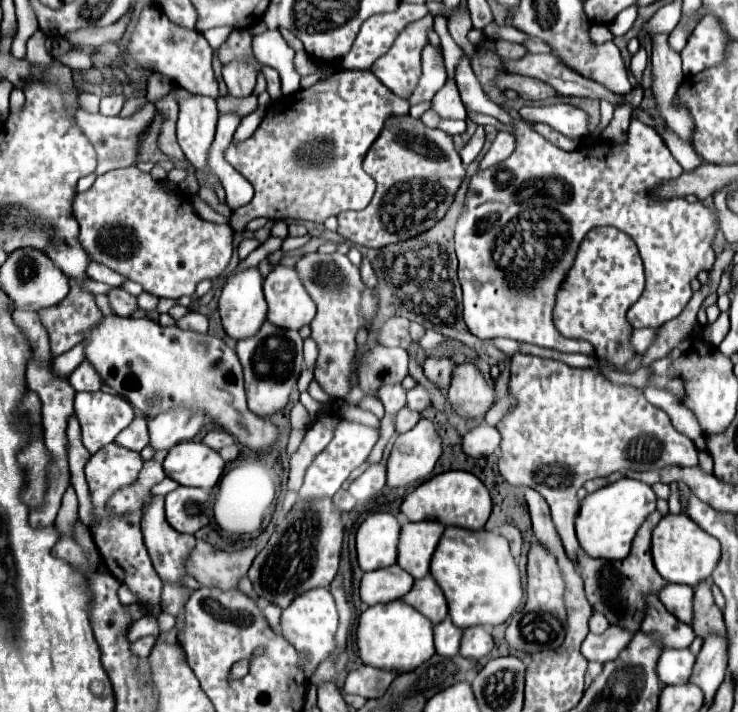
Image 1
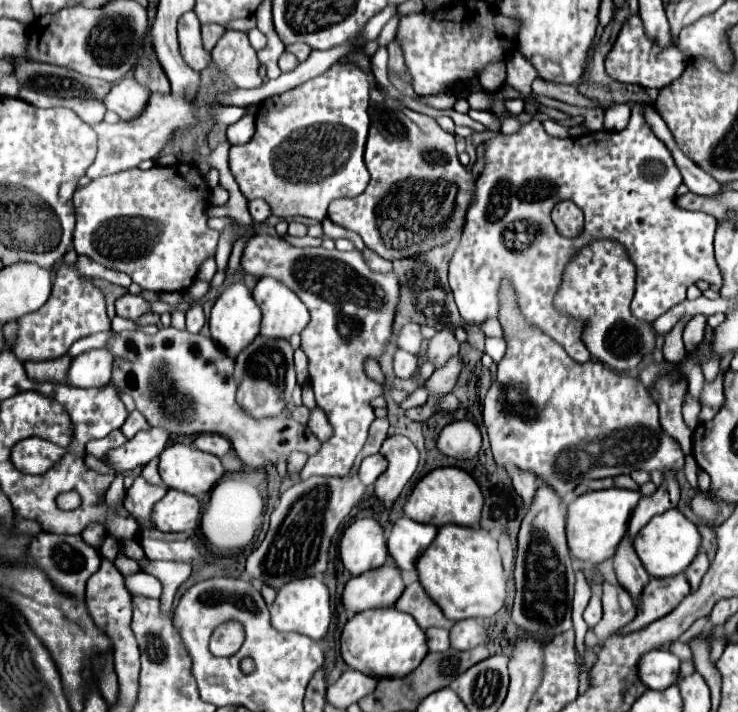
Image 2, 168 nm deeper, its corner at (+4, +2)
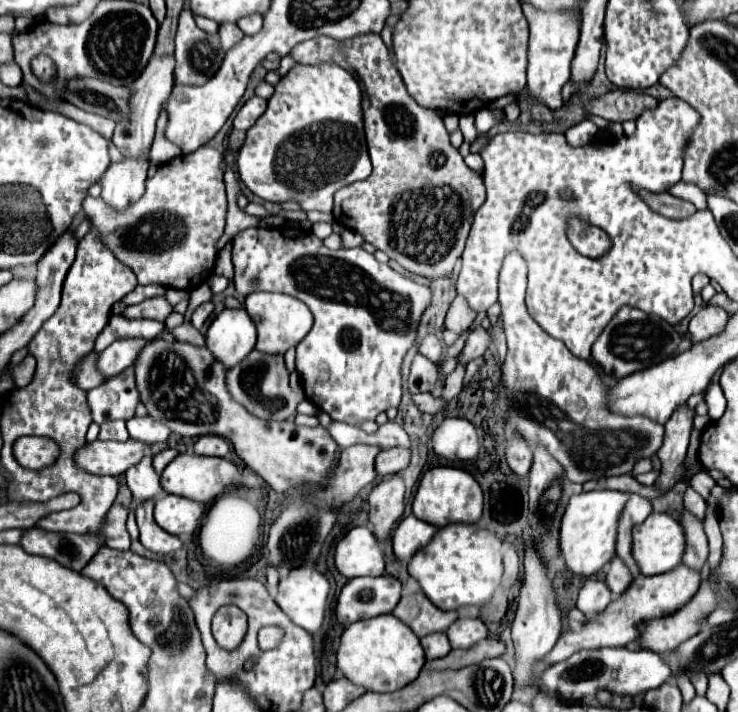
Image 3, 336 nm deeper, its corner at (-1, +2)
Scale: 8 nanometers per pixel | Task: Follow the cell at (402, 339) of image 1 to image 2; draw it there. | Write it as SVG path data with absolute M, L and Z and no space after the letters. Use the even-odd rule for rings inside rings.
M404 324L398 334L396 334L396 344L398 348L418 354L420 344L422 344L422 336L420 336L420 326L418 324Z

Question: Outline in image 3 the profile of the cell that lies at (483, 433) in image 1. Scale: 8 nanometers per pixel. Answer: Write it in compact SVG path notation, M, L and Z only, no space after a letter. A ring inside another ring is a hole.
M445 418L431 434L431 448L447 460L471 460L479 452L479 438L465 418Z

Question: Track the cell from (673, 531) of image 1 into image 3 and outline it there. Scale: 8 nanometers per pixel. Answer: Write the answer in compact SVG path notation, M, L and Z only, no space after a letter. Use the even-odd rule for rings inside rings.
M651 512L645 522L633 526L633 558L641 570L643 576L655 576L673 570L677 564L681 564L685 550L685 534L681 524L667 516L667 514L657 514Z

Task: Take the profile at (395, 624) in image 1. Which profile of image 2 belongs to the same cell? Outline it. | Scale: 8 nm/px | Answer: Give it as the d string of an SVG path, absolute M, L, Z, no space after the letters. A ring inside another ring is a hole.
M390 606L364 610L350 618L340 636L340 650L344 662L358 672L374 678L404 678L408 672L418 668L420 660L424 660L428 654L428 644L426 634L416 624L416 620L410 614Z

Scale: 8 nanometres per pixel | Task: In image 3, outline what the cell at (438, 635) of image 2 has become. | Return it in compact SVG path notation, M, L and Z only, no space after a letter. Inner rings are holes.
M437 632L437 634L427 634L421 638L421 646L425 648L425 656L427 660L435 660L435 658L443 658L449 654L451 644L445 632Z

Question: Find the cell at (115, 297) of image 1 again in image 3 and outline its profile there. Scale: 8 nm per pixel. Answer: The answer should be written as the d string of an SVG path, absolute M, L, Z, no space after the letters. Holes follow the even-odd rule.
M159 296L159 298L147 298L141 304L129 306L123 316L127 316L127 318L151 318L151 320L165 322L165 318L171 312L173 312L173 306L163 296Z

